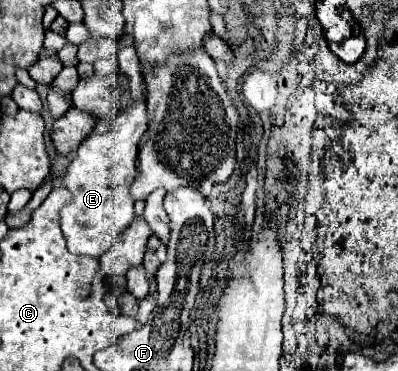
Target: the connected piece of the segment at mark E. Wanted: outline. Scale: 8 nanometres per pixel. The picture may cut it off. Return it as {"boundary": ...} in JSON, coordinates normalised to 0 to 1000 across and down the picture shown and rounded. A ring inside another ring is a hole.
{"boundary":[[[337,124],[322,129],[302,129],[296,135],[296,162],[302,162],[302,189],[322,205],[327,216],[327,243],[332,243],[332,270],[337,280],[327,280],[317,296],[302,296],[302,307],[281,323],[281,340],[271,356],[251,361],[251,367],[216,367],[206,377],[206,388],[196,394],[196,404],[176,410],[171,426],[181,420],[176,442],[166,447],[166,464],[156,469],[156,507],[166,507],[181,523],[181,539],[151,566],[151,615],[171,647],[171,674],[181,685],[196,690],[236,690],[251,695],[271,663],[291,647],[291,631],[312,625],[312,609],[322,609],[322,598],[332,598],[337,588],[337,539],[327,528],[327,501],[337,491],[342,474],[342,420],[347,420],[347,383],[362,367],[362,356],[372,350],[372,323],[367,323],[367,275],[362,275],[362,226],[357,226],[357,205],[352,205],[352,173],[347,173],[347,151]]]}

